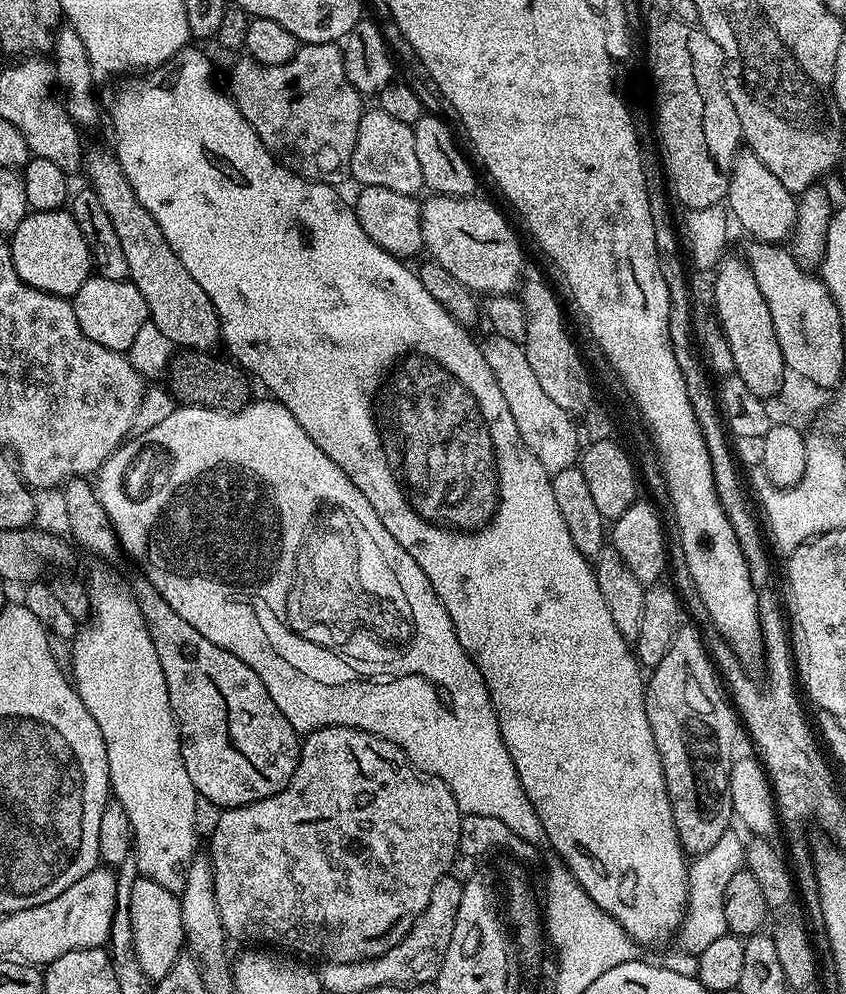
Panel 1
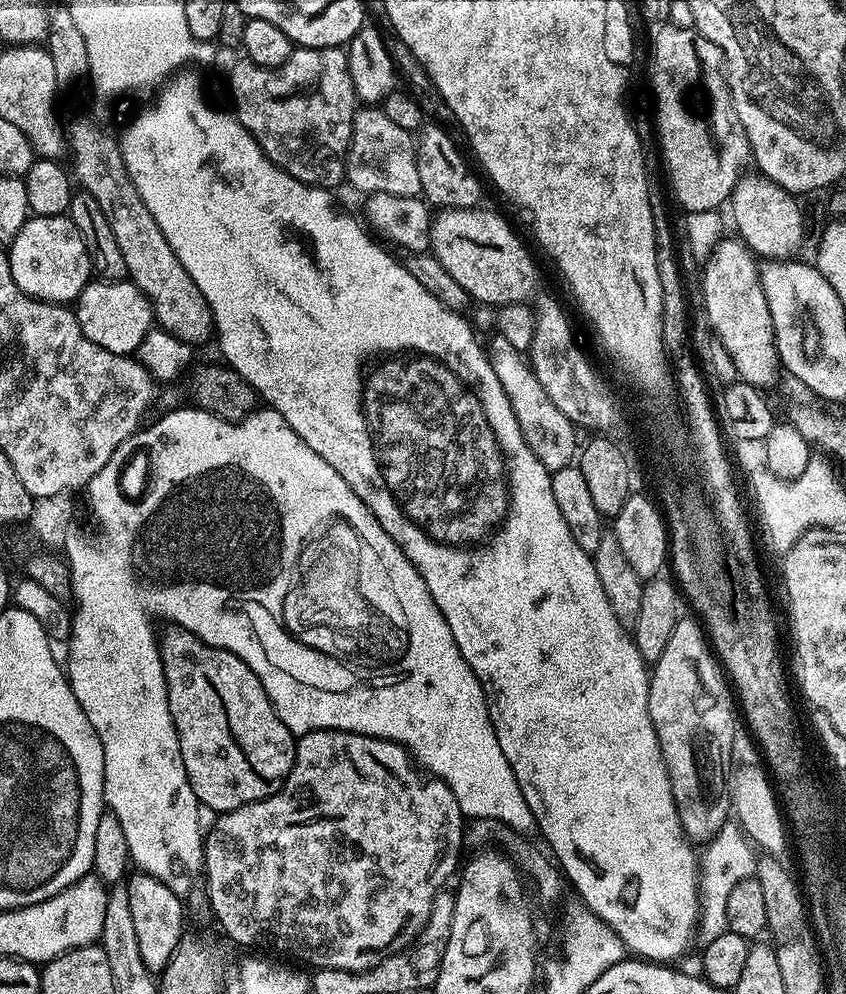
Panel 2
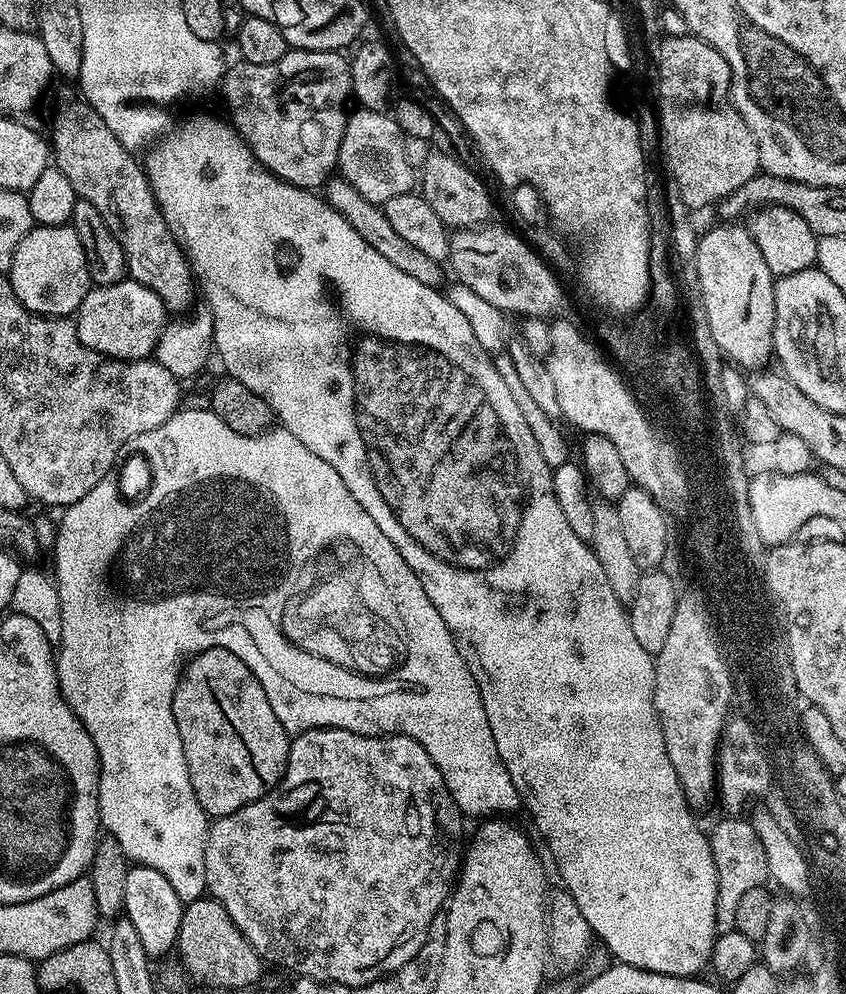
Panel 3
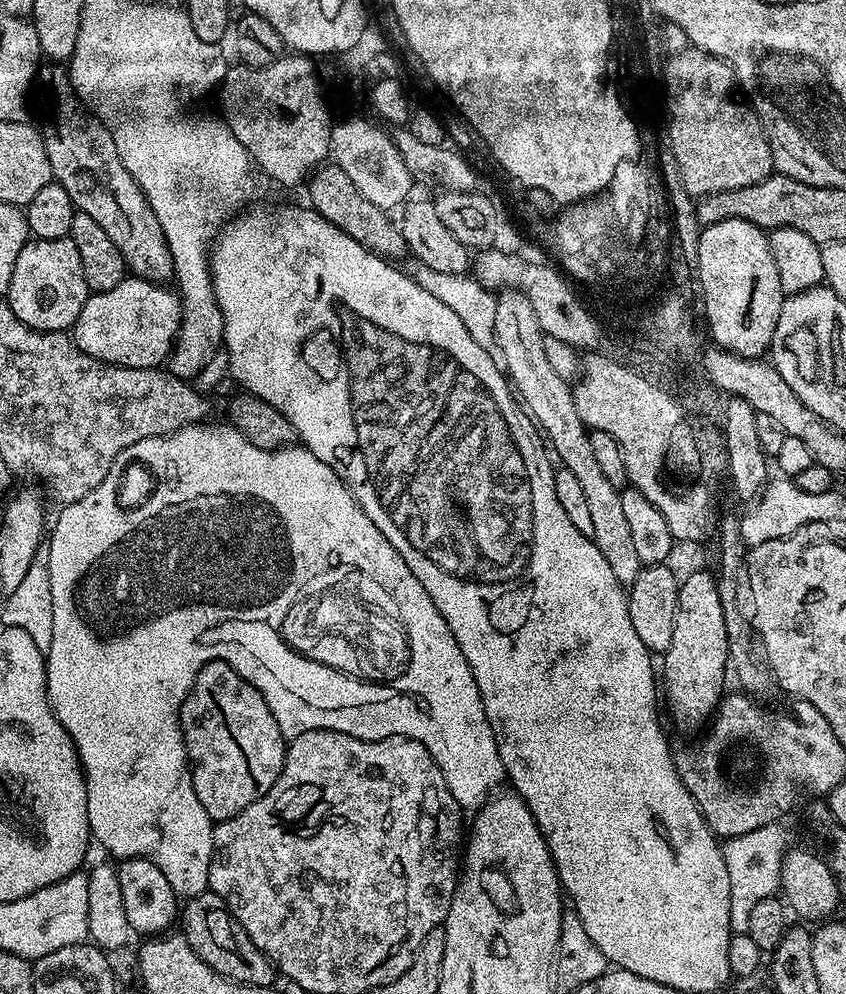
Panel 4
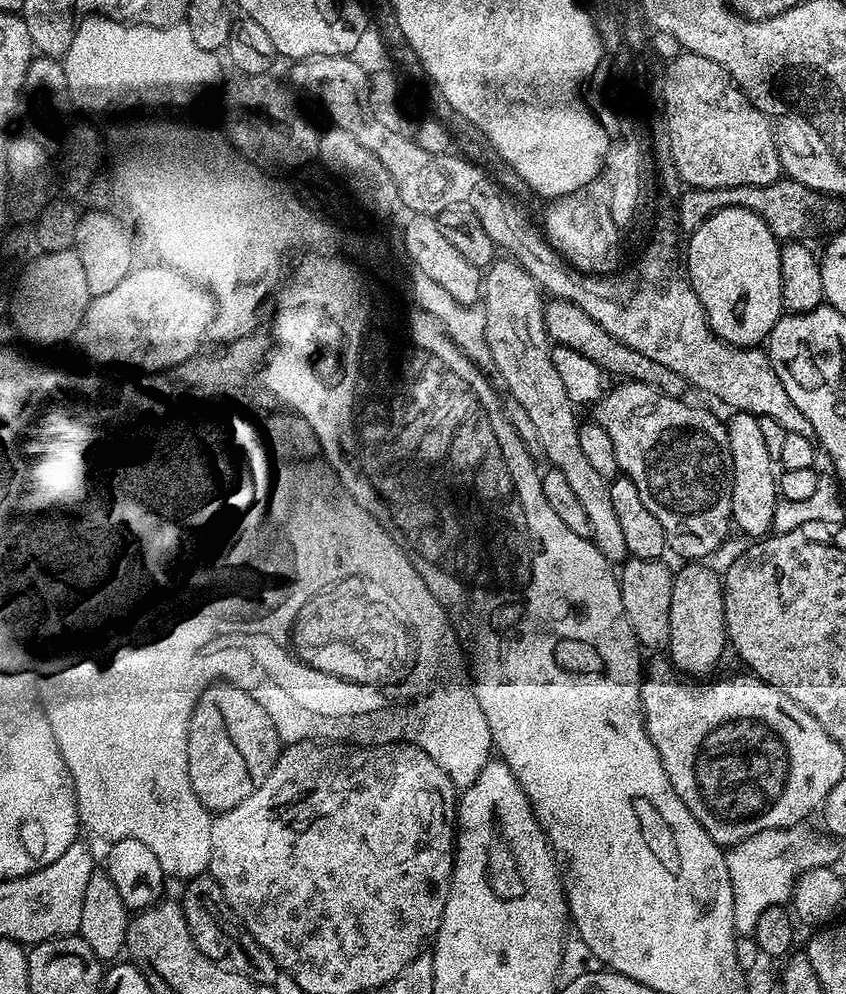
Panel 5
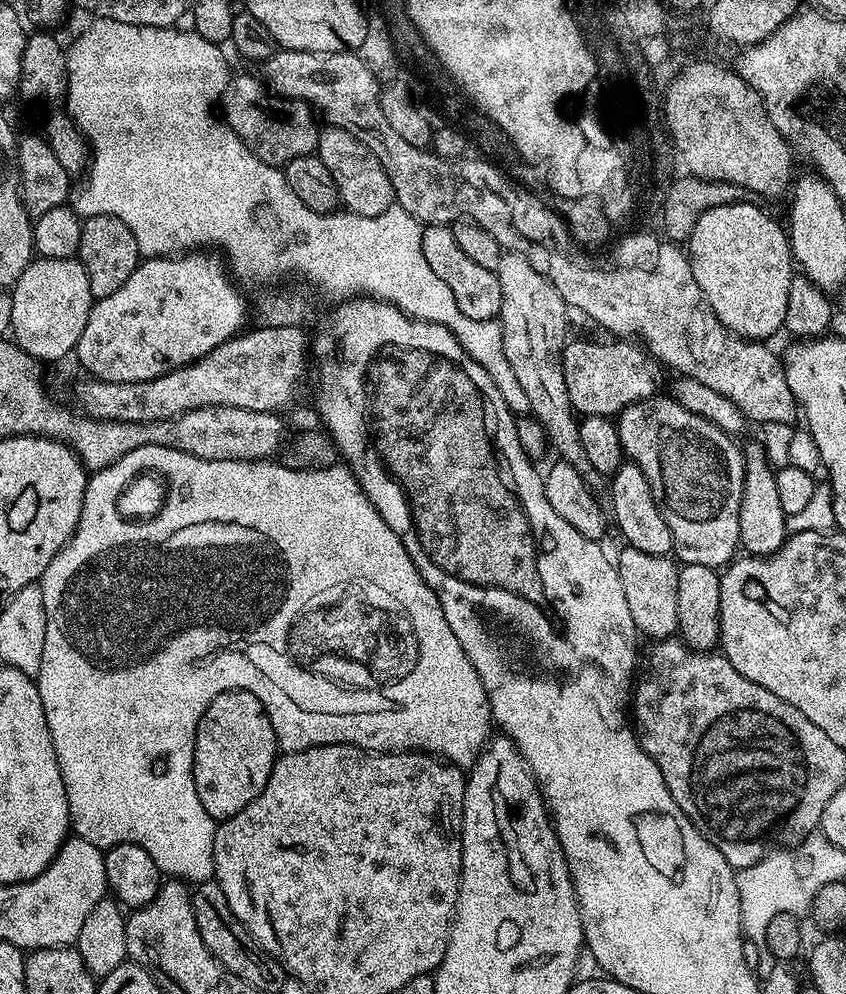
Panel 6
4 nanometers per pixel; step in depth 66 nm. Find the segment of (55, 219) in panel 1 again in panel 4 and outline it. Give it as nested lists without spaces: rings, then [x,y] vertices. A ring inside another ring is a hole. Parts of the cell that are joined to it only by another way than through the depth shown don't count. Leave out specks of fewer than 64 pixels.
[[[68,236],[53,240],[29,239],[22,254],[18,254],[18,262],[14,262],[14,274],[6,292],[8,307],[26,326],[39,332],[68,332],[76,323],[78,314],[82,314],[82,306],[90,295],[82,274],[82,258],[78,258],[78,246],[74,246]]]

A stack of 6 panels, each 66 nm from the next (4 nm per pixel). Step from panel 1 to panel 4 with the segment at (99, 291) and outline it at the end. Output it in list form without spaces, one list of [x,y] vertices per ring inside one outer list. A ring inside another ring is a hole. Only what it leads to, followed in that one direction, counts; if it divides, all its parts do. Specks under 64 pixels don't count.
[[[126,278],[114,286],[114,290],[93,292],[82,306],[76,323],[70,329],[72,340],[86,354],[107,364],[117,364],[127,368],[160,368],[169,359],[177,340],[181,324],[181,302],[175,291],[167,292],[167,287],[152,283],[151,280]]]

